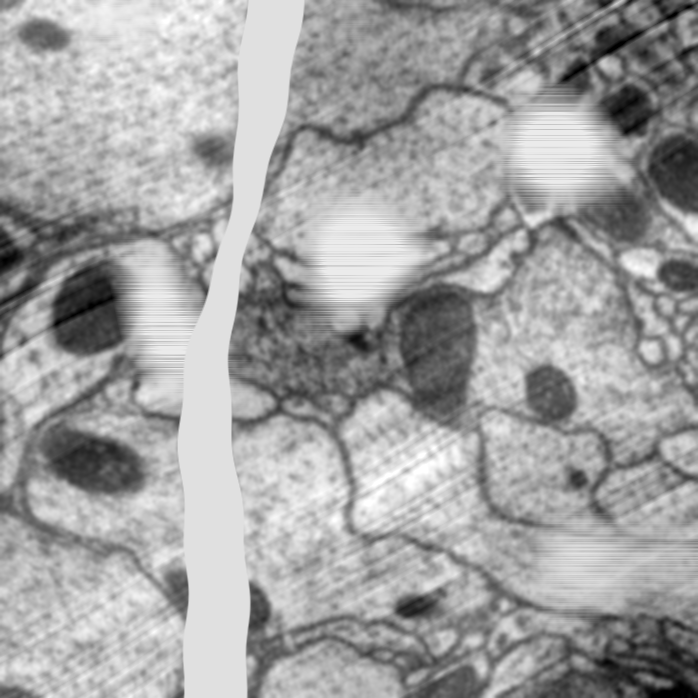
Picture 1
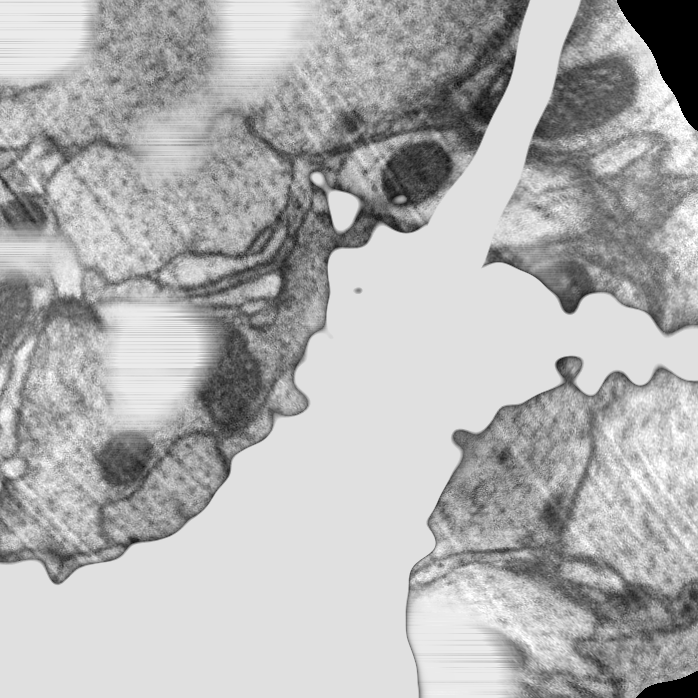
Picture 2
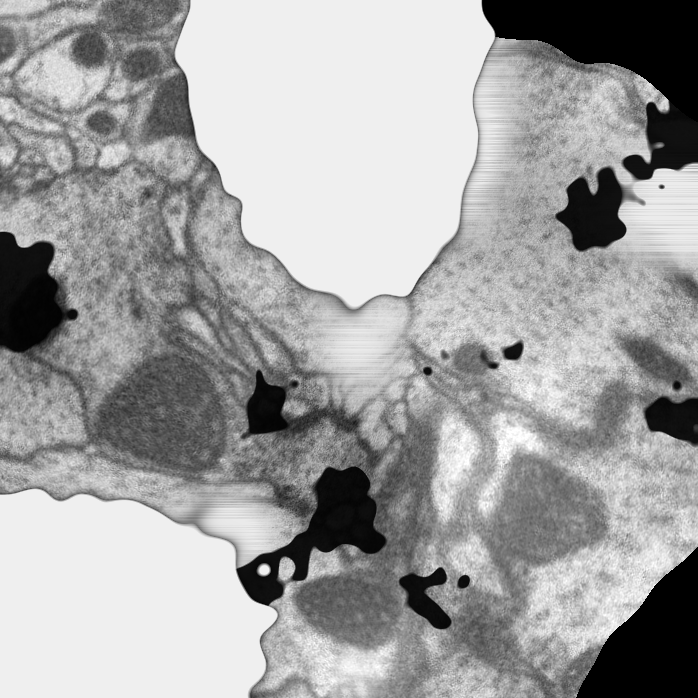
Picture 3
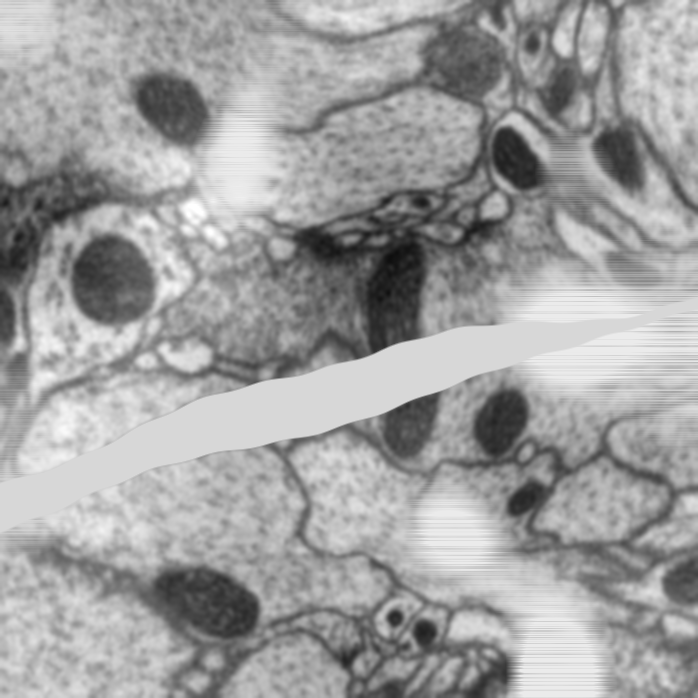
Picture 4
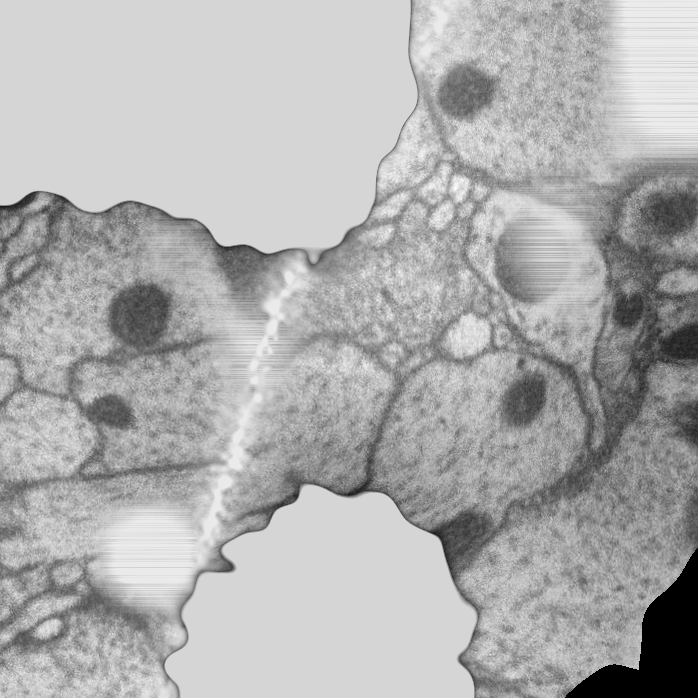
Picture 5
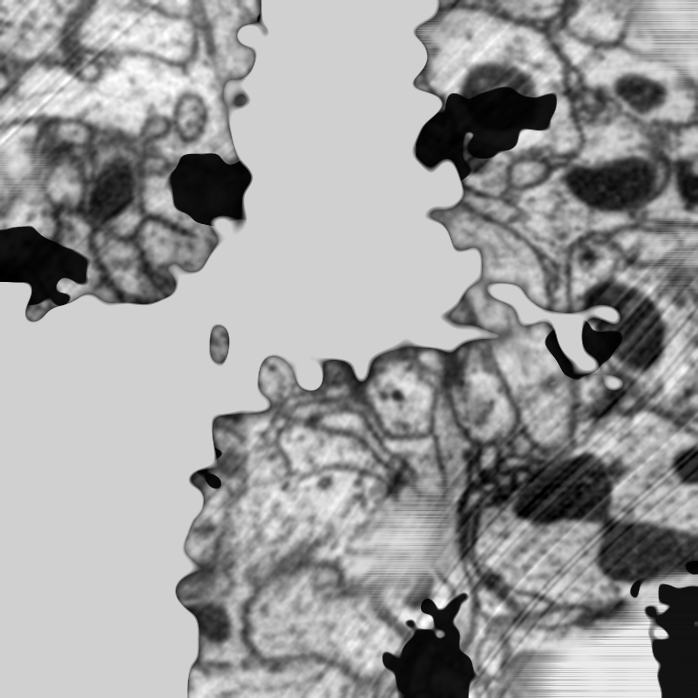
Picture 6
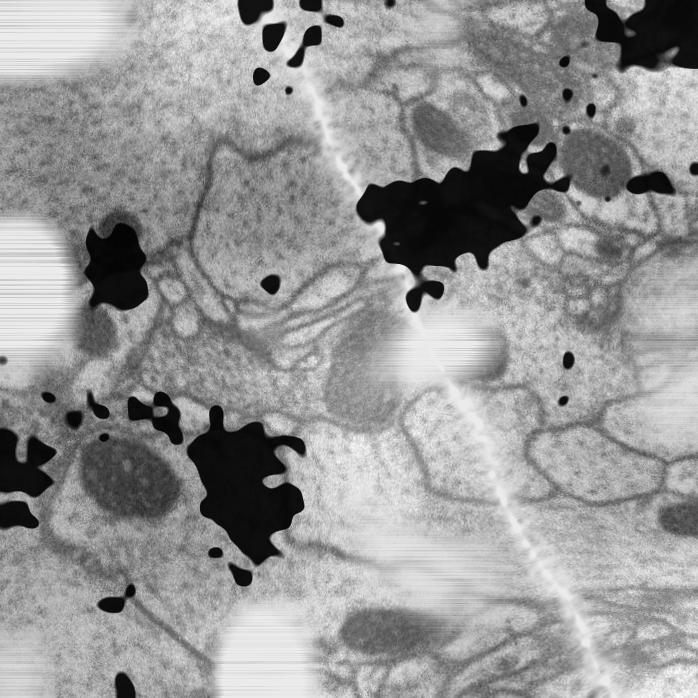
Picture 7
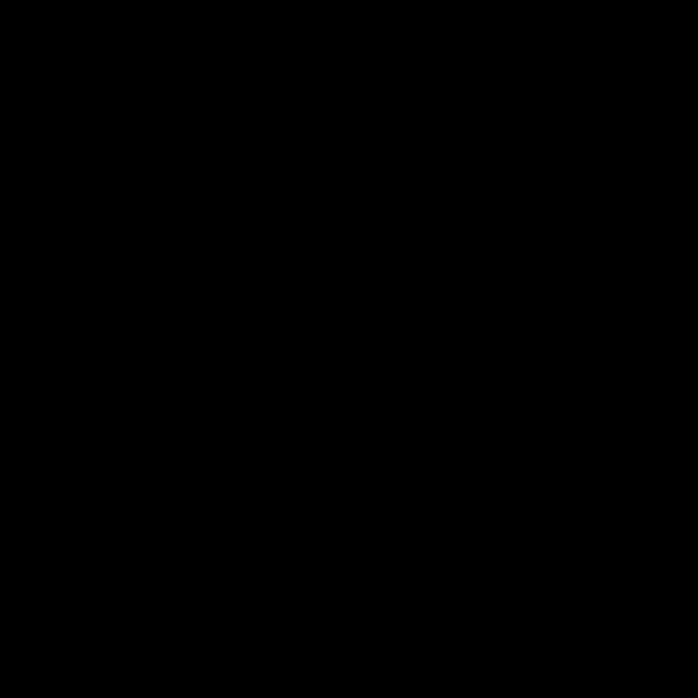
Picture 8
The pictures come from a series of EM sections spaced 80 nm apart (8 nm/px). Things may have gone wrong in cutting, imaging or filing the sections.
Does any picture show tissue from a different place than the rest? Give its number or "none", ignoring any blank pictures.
6

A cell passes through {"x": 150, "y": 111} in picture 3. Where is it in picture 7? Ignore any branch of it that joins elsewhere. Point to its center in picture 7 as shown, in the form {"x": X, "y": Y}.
{"x": 456, "y": 132}

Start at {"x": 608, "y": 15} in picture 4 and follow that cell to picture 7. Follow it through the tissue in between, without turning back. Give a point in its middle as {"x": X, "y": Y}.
{"x": 526, "y": 16}

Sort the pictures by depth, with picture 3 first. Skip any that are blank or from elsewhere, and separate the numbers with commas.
3, 7, 2, 1, 5, 4

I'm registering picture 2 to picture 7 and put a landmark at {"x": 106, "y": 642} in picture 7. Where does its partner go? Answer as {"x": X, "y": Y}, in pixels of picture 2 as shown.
{"x": 637, "y": 477}

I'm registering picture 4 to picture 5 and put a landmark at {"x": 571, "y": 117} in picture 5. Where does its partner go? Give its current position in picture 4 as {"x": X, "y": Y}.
{"x": 72, "y": 94}

